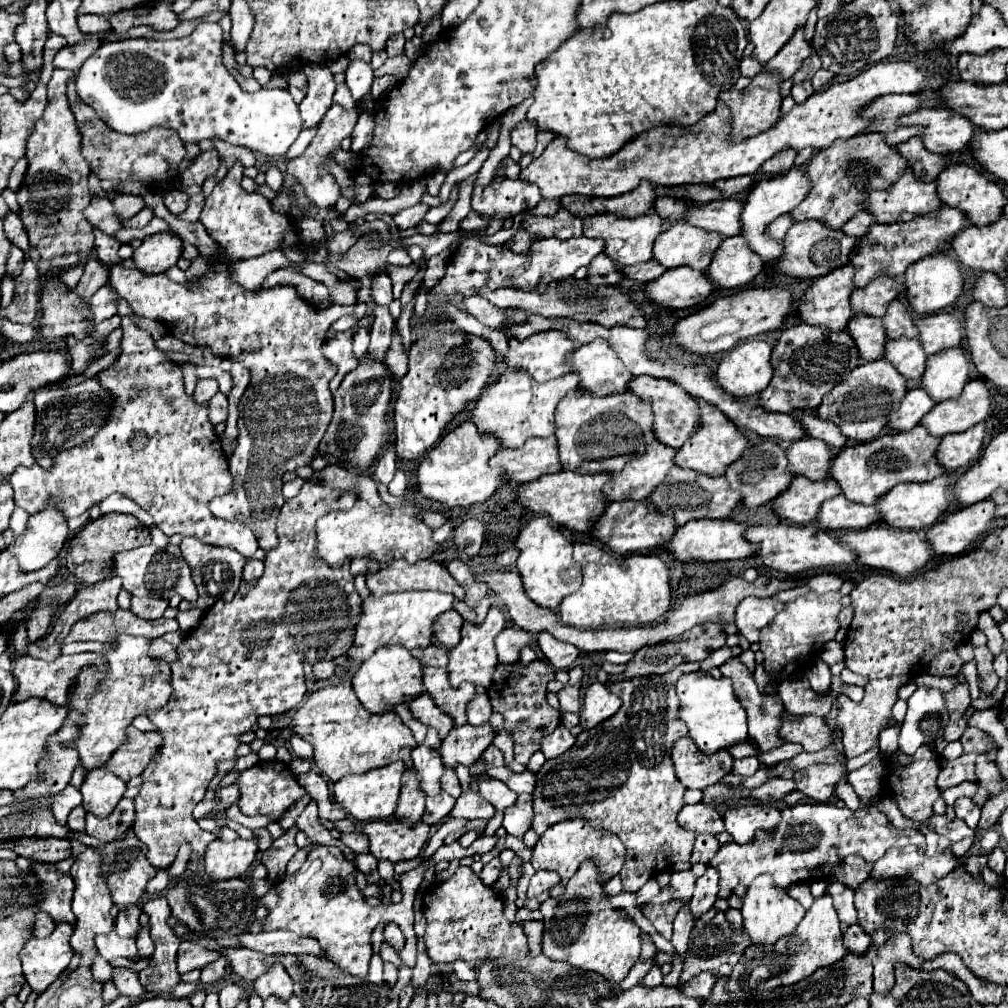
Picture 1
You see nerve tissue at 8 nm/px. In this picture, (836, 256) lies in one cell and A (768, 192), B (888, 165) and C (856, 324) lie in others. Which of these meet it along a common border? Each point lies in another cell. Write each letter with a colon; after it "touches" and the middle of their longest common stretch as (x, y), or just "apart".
A: touches (784, 251)
B: touches (819, 221)
C: apart

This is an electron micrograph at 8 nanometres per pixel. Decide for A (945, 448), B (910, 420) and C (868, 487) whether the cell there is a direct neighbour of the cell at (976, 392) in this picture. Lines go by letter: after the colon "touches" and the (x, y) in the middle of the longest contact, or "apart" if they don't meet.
A: touches (964, 430)
B: touches (927, 413)
C: touches (929, 431)

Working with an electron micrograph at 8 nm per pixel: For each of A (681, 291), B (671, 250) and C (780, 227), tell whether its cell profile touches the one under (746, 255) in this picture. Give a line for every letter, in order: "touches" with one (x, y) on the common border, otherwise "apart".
A: touches (710, 278)
B: touches (715, 250)
C: apart

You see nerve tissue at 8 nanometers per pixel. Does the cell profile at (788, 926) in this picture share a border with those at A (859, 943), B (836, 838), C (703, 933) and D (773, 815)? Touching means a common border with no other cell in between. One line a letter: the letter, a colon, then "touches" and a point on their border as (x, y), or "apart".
A: apart
B: touches (771, 876)
C: touches (748, 934)
D: apart

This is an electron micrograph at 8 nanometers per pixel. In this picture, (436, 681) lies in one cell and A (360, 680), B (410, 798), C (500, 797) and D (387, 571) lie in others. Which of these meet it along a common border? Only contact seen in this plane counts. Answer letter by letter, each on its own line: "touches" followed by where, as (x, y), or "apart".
A: touches (422, 679)
B: apart
C: apart
D: apart

